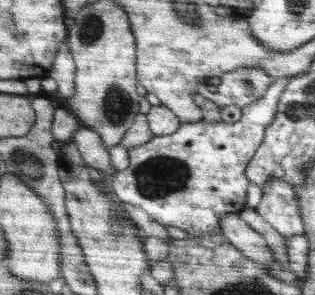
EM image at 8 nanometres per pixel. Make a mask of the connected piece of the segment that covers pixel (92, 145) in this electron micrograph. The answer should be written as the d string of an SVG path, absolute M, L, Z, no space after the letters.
M81 127L78 131L73 132L74 135L69 141L77 145L83 160L101 174L111 173L113 171L110 157L112 147L108 147L93 129Z

